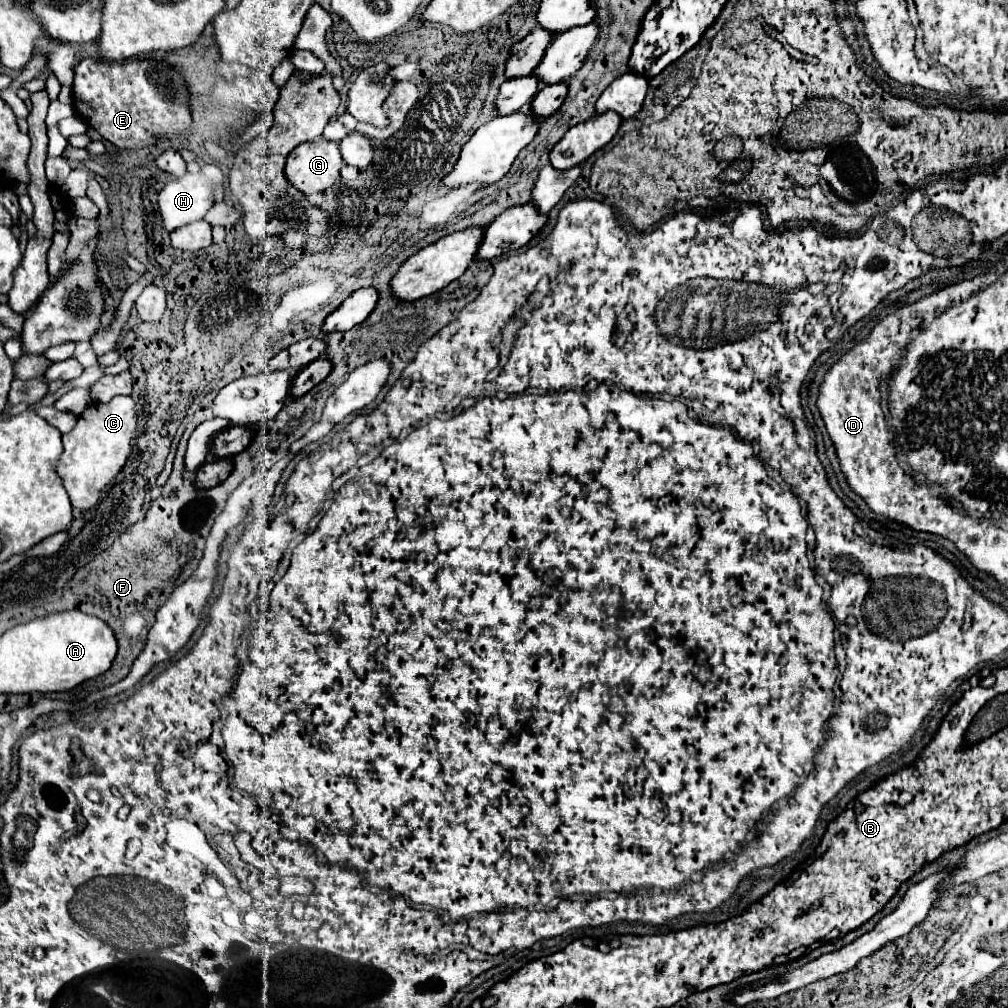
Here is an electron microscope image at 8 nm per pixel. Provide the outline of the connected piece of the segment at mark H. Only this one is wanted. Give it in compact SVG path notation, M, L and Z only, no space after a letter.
M206 165L206 167L202 167L200 175L188 173L182 179L174 179L174 181L166 183L166 187L158 193L158 213L162 219L162 229L172 233L172 231L180 229L182 225L188 225L188 223L202 219L208 213L208 209L214 205L212 185L222 183L222 181L224 181L222 169L218 165Z

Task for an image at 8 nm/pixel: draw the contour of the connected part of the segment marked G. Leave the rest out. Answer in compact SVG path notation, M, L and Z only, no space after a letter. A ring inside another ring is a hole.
M324 137L298 145L286 161L288 181L304 195L320 193L340 179L344 159L338 143Z

